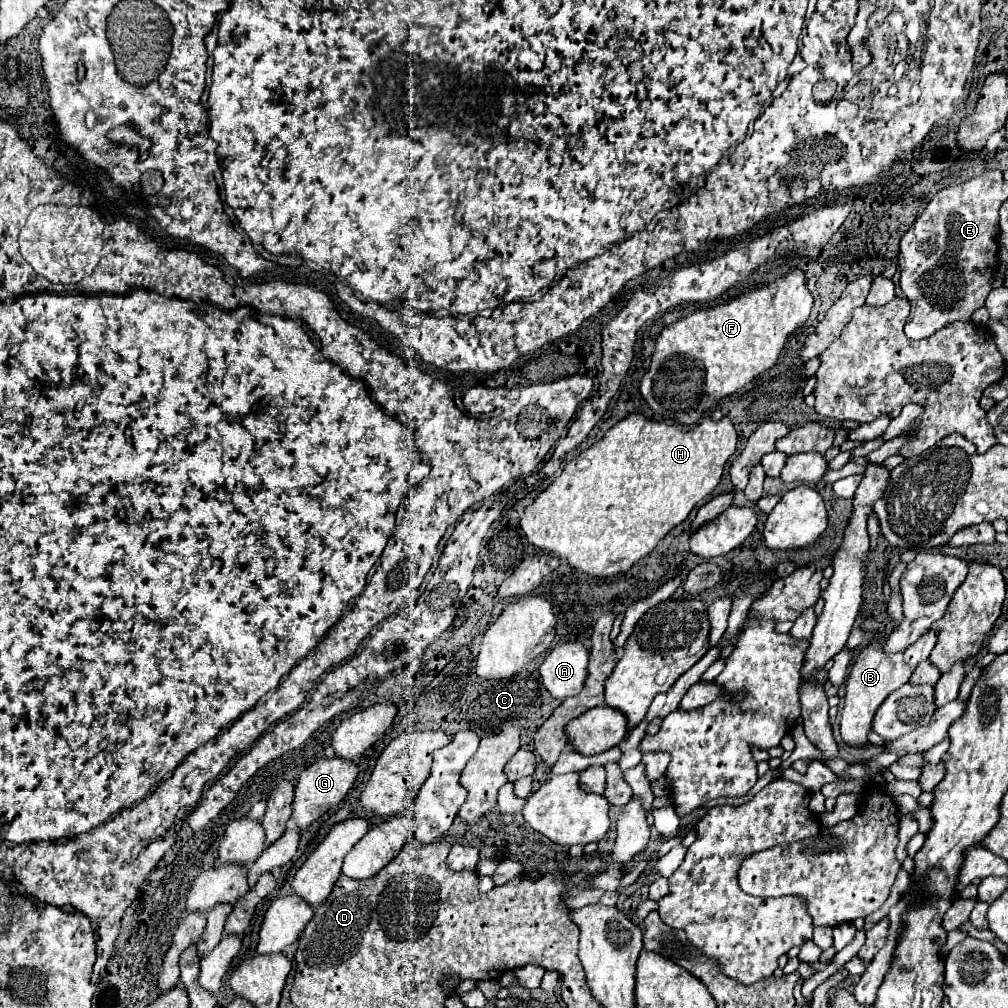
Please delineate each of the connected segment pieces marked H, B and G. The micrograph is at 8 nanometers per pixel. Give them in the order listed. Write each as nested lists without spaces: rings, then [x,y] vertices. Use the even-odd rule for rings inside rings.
[[[632,412],[628,414],[624,420],[616,422],[600,442],[596,442],[594,446],[590,446],[586,452],[582,452],[578,458],[574,458],[572,462],[566,464],[564,472],[524,510],[522,518],[520,518],[520,526],[528,538],[530,544],[542,548],[542,550],[548,550],[550,554],[558,556],[558,558],[566,558],[574,568],[580,568],[582,572],[590,574],[590,576],[600,576],[600,578],[610,578],[610,576],[616,576],[620,572],[626,572],[636,560],[644,558],[676,524],[680,524],[682,520],[686,520],[686,516],[690,514],[690,510],[702,500],[706,498],[708,494],[712,494],[712,490],[718,486],[720,478],[722,478],[722,472],[724,472],[724,466],[728,462],[728,458],[734,454],[736,450],[736,430],[732,426],[732,422],[728,418],[722,418],[722,420],[712,420],[712,418],[704,418],[700,420],[698,424],[690,426],[690,428],[678,428],[678,426],[670,426],[670,424],[664,424],[664,422],[656,422],[656,420],[648,420],[646,416],[638,414],[638,412]]]
[[[874,636],[872,642],[860,650],[846,678],[844,708],[840,712],[840,732],[842,732],[842,740],[846,740],[852,746],[862,746],[866,742],[868,732],[872,730],[872,718],[878,706],[888,698],[888,694],[892,694],[902,684],[906,684],[912,674],[908,664],[904,664],[904,654],[900,652],[886,654],[884,642],[886,642],[884,636]]]
[[[338,756],[334,758],[322,758],[318,762],[314,762],[312,766],[308,766],[296,784],[296,794],[294,794],[294,812],[292,812],[292,820],[298,828],[308,828],[316,818],[320,818],[324,812],[328,812],[332,806],[336,806],[346,792],[352,788],[354,780],[358,776],[358,766],[356,762],[350,760],[342,760]]]

